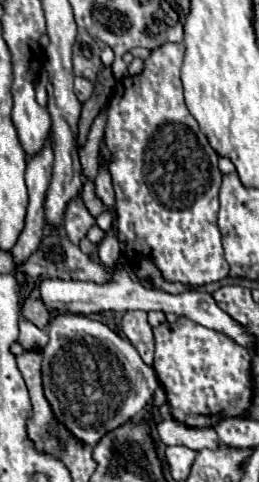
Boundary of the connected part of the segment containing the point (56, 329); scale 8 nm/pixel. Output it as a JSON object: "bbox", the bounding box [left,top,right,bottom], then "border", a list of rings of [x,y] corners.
{"bbox":[43,314,159,446],"border":[[[59,314],[51,318],[47,326],[47,334],[49,334],[49,342],[43,348],[45,396],[57,420],[61,420],[81,442],[89,446],[95,446],[109,430],[125,424],[137,412],[141,412],[159,386],[155,370],[141,360],[135,346],[129,344],[129,340],[119,338],[113,330],[109,330],[101,322],[89,320],[87,316],[79,316],[79,314]]]}

